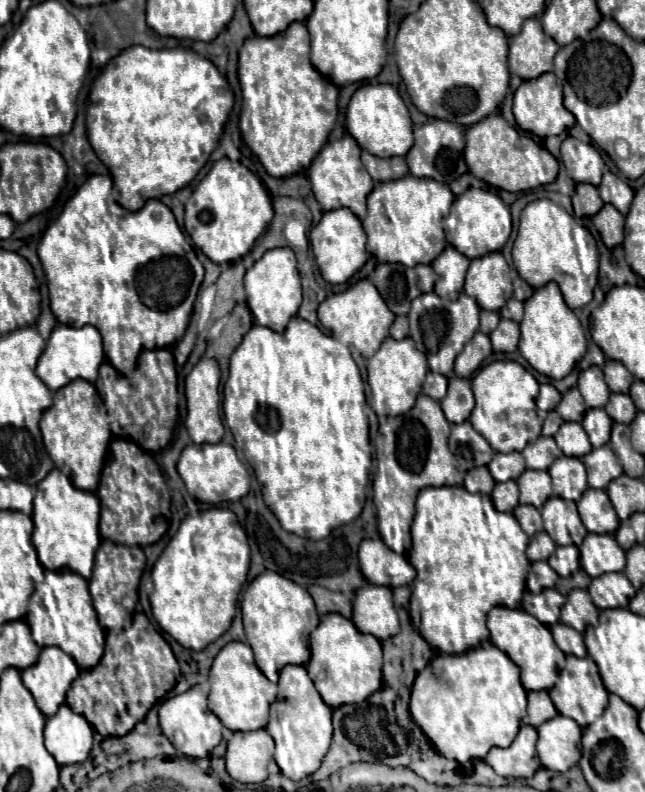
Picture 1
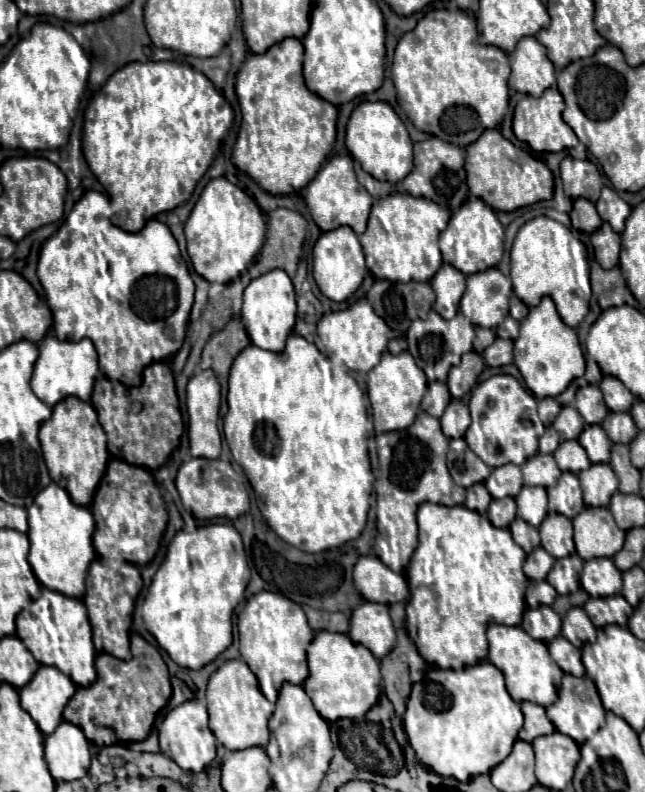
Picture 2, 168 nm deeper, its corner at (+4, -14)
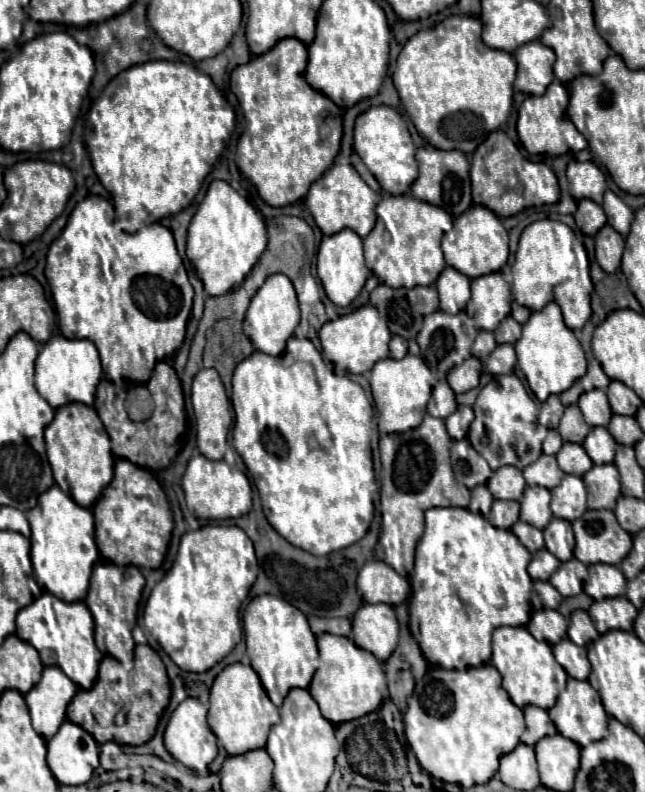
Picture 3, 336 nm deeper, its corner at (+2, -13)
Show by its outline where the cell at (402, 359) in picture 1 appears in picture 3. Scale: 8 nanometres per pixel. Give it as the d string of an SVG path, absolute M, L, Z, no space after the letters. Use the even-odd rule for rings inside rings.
M406 355L400 361L392 357L378 361L370 373L370 387L374 408L378 413L380 433L404 433L418 427L422 423L426 403L437 381L434 372L416 355Z

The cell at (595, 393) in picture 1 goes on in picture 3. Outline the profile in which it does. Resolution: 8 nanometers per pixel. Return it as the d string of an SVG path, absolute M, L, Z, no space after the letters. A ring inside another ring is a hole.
M592 389L584 395L580 395L578 399L578 407L584 415L584 421L590 425L590 427L606 427L610 417L612 417L612 409L608 405L608 397L604 391L600 389Z

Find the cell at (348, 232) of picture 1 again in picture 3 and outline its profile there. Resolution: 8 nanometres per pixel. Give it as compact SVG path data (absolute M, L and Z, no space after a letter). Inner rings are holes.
M342 229L340 233L322 239L320 249L318 249L316 267L318 267L318 277L322 281L322 287L328 295L328 299L338 307L348 307L358 297L358 293L362 291L362 287L370 275L370 271L364 263L362 239L352 229Z

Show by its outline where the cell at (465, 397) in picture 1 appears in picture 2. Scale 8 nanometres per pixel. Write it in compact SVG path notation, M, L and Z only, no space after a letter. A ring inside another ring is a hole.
M452 400L446 406L446 410L440 418L440 424L442 424L442 432L448 438L462 438L464 432L468 430L468 426L470 426L468 406L462 400Z

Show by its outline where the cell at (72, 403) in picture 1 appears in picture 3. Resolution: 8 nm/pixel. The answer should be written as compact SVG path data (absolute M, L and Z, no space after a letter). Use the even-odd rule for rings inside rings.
M82 403L64 405L56 409L54 421L44 431L48 463L52 467L56 485L82 507L92 507L102 491L112 481L114 455L110 451L110 437L98 413Z

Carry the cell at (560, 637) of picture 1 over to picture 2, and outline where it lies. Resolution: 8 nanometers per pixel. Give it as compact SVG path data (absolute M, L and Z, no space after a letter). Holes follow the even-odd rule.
M556 636L552 642L548 642L550 656L556 660L556 664L566 672L566 674L576 674L584 676L584 664L580 660L580 650L572 646L566 638Z

